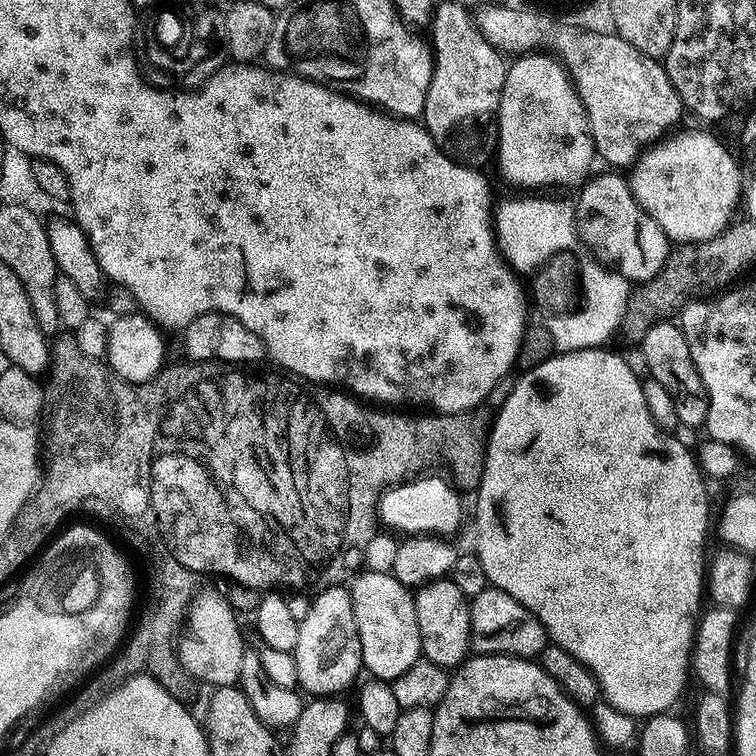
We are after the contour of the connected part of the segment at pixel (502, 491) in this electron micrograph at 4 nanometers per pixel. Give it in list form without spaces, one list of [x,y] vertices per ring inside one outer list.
[[[607,347],[598,348],[580,348],[576,352],[562,352],[552,354],[549,360],[544,360],[541,364],[536,364],[516,385],[512,388],[512,393],[504,400],[504,405],[500,408],[500,413],[495,413],[492,427],[488,433],[488,452],[484,456],[484,473],[480,479],[480,486],[475,493],[476,496],[476,545],[474,551],[476,557],[482,562],[482,570],[486,570],[486,578],[489,585],[498,590],[502,590],[506,594],[510,594],[510,598],[514,598],[518,602],[522,602],[522,606],[526,606],[526,610],[530,610],[538,618],[538,622],[542,622],[544,631],[547,632],[549,641],[558,646],[562,646],[562,650],[566,650],[570,654],[574,654],[574,658],[582,664],[582,666],[592,672],[598,686],[600,687],[600,695],[610,706],[614,706],[618,710],[622,710],[626,714],[637,718],[647,718],[650,716],[659,716],[667,713],[668,708],[680,695],[684,692],[684,683],[687,682],[688,676],[690,680],[690,661],[692,659],[692,650],[696,638],[696,626],[698,617],[701,615],[700,595],[703,597],[706,592],[706,556],[704,560],[704,539],[708,536],[708,488],[706,477],[700,471],[700,466],[696,462],[696,457],[687,448],[682,441],[676,437],[671,431],[660,428],[654,422],[654,418],[650,418],[650,410],[646,410],[646,398],[644,397],[644,386],[641,377],[636,377],[636,372],[619,356],[616,352],[607,352]]]

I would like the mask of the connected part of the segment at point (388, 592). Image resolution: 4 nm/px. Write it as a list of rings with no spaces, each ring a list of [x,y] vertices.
[[[364,570],[351,581],[350,591],[362,650],[362,664],[367,675],[389,682],[398,679],[422,656],[418,618],[414,614],[416,598],[413,589],[398,582],[398,578],[390,572]]]

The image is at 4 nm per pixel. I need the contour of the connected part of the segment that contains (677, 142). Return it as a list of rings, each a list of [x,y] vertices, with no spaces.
[[[708,132],[671,136],[640,152],[630,168],[630,187],[640,208],[662,226],[669,241],[700,244],[724,231],[733,219],[732,211],[742,200],[740,168],[731,150]]]

